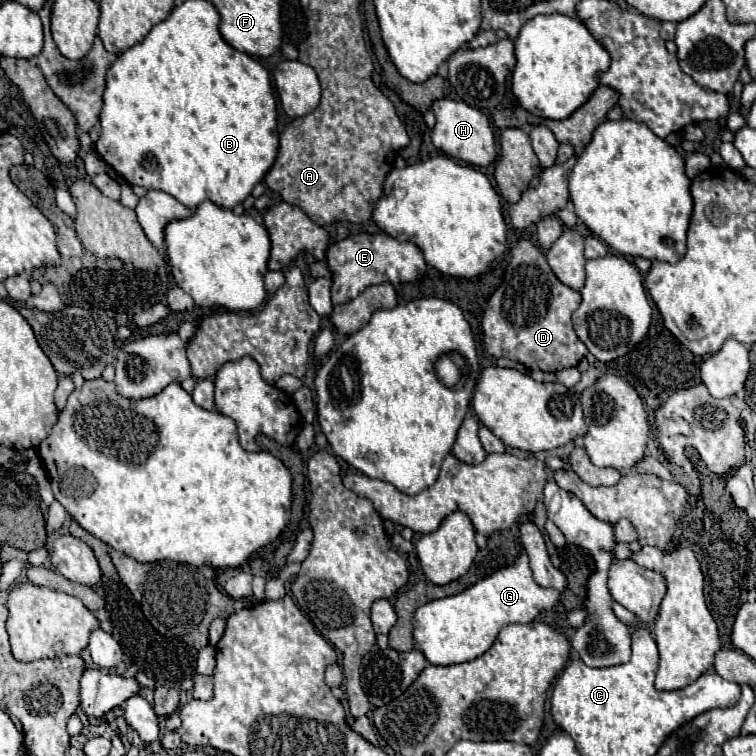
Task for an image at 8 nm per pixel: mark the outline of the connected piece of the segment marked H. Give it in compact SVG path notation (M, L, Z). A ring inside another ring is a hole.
M443 98L443 100L433 102L433 112L437 116L437 124L433 128L431 140L439 150L443 150L445 154L449 154L457 160L473 164L473 166L489 166L497 158L495 134L493 134L489 118L481 110L469 106L461 100Z

